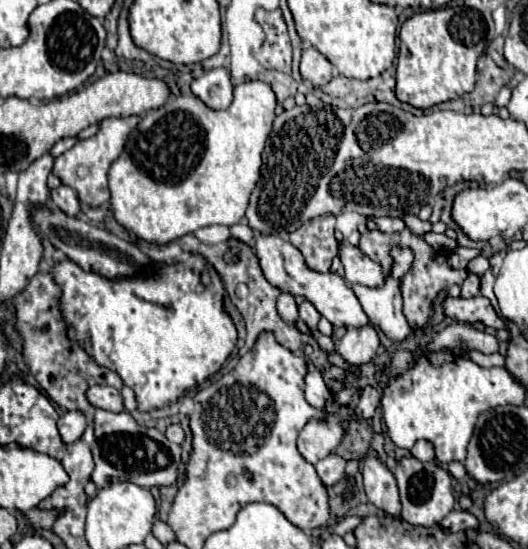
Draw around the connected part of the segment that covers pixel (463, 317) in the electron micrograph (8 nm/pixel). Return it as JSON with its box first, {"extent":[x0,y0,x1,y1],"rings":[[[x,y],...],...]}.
{"extent":[443,295,505,329],"rings":[[[477,295],[471,299],[447,297],[443,307],[445,307],[445,315],[451,317],[453,321],[461,321],[461,323],[469,323],[469,325],[479,321],[479,323],[493,327],[493,329],[505,329],[503,319],[495,313],[493,305],[483,295]]]}

